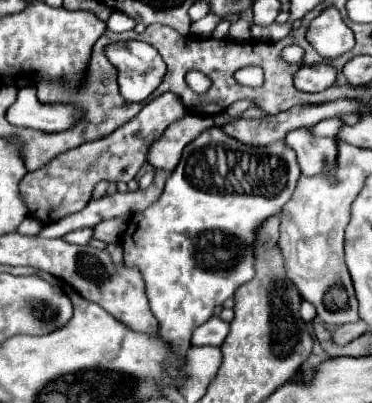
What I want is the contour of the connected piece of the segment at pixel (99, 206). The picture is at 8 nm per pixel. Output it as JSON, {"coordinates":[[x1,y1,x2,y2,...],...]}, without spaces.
{"coordinates":[[154,169,154,181,146,191,106,193,98,201,90,201,82,211,78,211,70,217,64,217,56,223,46,225,38,235,48,237,48,239,50,237,62,237,70,231,92,227,92,225,96,225,98,221,104,221,104,219,112,219,112,217,126,217,128,219,130,215,142,211,146,205,152,205,160,197,164,183,170,177,170,173,172,171,166,171,166,169]]}

